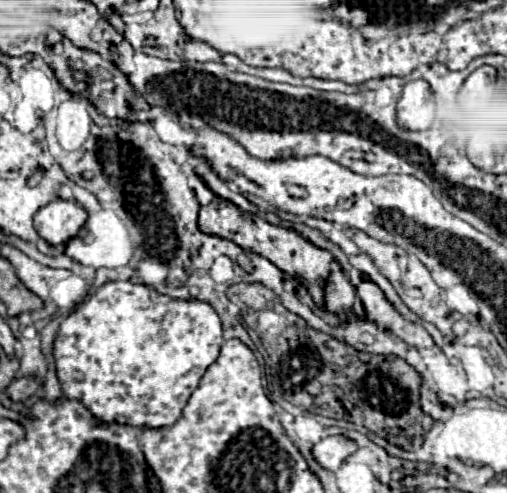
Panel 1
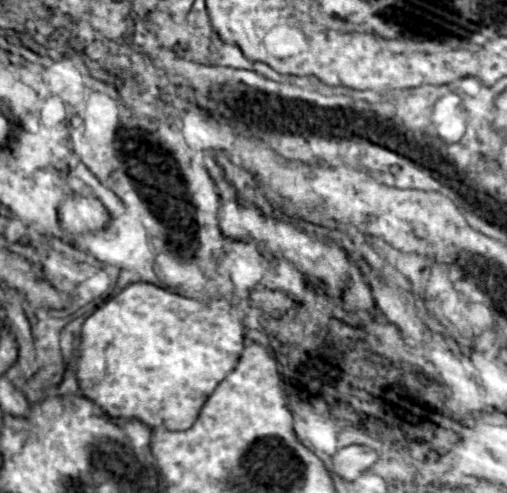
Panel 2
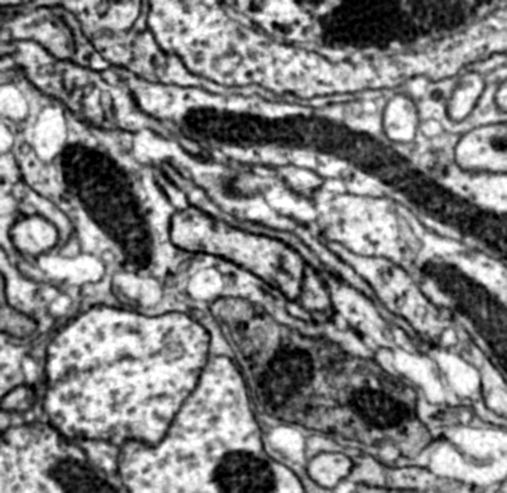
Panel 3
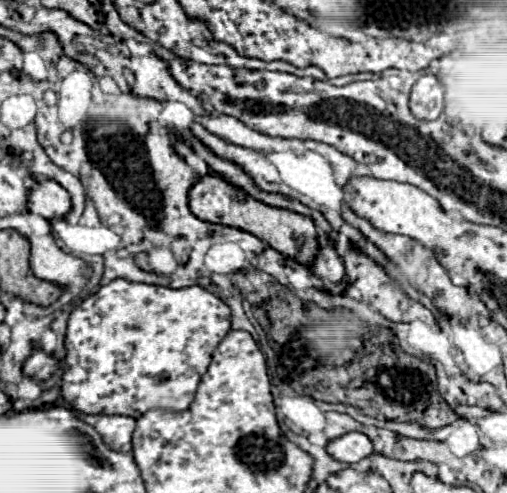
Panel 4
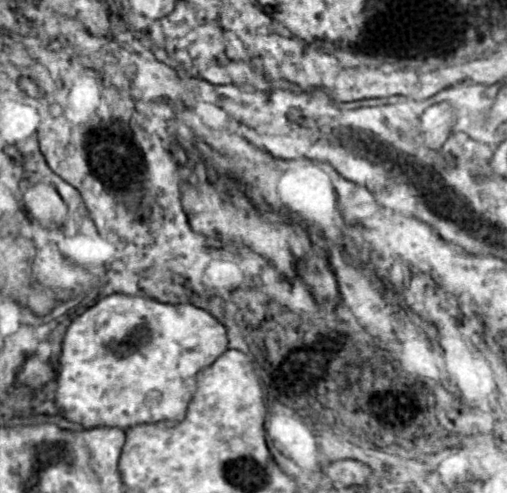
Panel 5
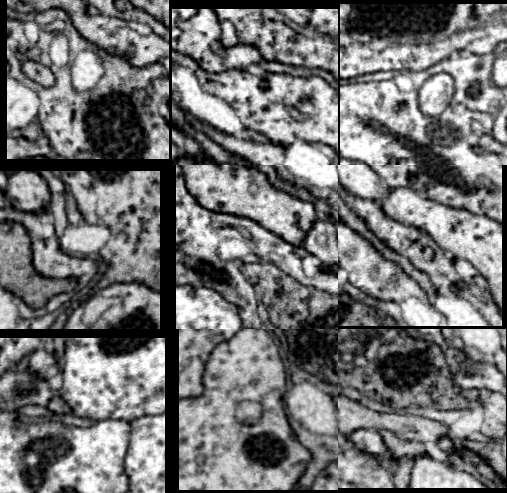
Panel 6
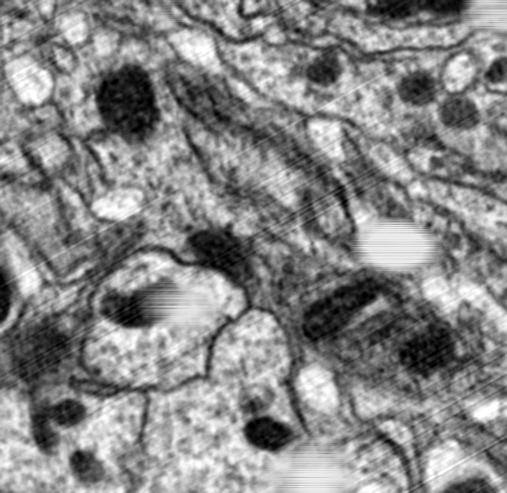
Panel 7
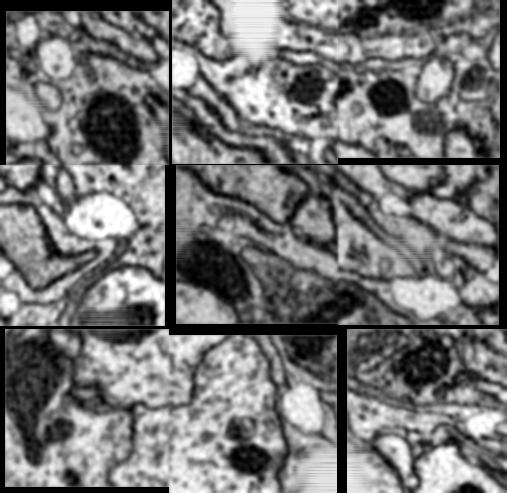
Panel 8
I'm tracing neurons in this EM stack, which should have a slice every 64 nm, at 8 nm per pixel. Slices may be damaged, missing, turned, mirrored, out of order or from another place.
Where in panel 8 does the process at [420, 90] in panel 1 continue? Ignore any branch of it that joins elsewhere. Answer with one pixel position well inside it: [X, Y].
[435, 81]

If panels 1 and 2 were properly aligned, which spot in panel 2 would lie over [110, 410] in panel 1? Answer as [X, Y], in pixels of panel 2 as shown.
[126, 412]

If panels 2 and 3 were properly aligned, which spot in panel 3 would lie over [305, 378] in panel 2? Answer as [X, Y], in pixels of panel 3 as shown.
[270, 389]

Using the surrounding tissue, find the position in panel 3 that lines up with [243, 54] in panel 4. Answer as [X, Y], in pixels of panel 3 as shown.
[219, 77]

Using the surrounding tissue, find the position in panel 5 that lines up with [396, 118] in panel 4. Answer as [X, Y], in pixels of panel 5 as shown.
[400, 147]

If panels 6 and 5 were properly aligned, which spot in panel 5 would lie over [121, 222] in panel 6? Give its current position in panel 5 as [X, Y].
[129, 231]

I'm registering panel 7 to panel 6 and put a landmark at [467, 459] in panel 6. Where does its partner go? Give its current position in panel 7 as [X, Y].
[482, 449]

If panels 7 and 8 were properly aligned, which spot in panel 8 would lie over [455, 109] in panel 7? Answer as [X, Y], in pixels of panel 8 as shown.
[428, 118]

